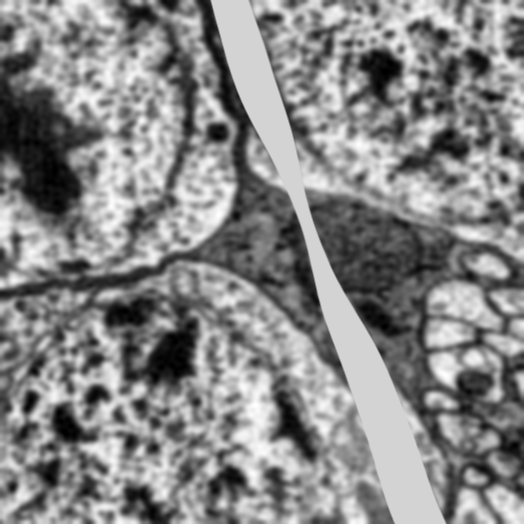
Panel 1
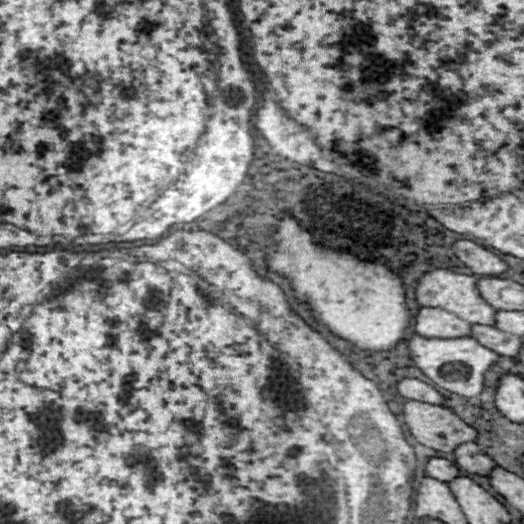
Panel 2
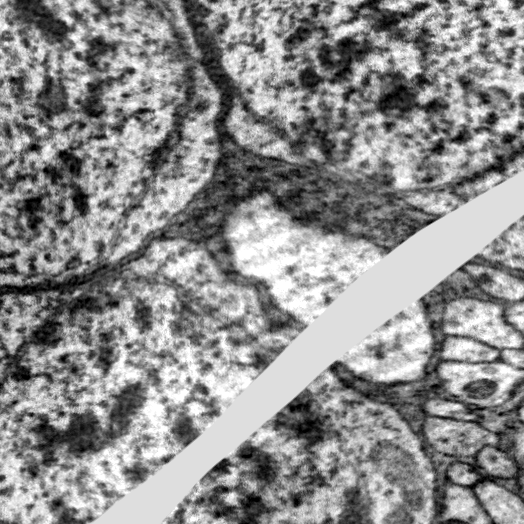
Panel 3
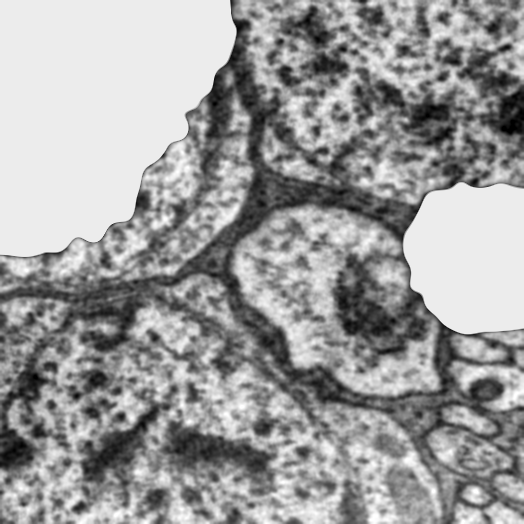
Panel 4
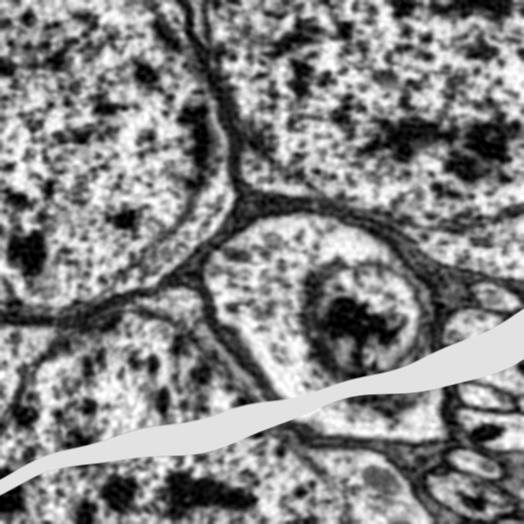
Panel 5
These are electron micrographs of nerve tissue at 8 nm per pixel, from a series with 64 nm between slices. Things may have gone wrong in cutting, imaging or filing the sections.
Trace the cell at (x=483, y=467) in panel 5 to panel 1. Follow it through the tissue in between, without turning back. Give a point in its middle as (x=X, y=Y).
(x=435, y=400)

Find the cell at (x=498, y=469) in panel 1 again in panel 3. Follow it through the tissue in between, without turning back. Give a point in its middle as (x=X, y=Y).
(x=492, y=459)

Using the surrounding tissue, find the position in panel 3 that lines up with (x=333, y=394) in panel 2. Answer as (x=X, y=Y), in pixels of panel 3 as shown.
(x=352, y=418)

